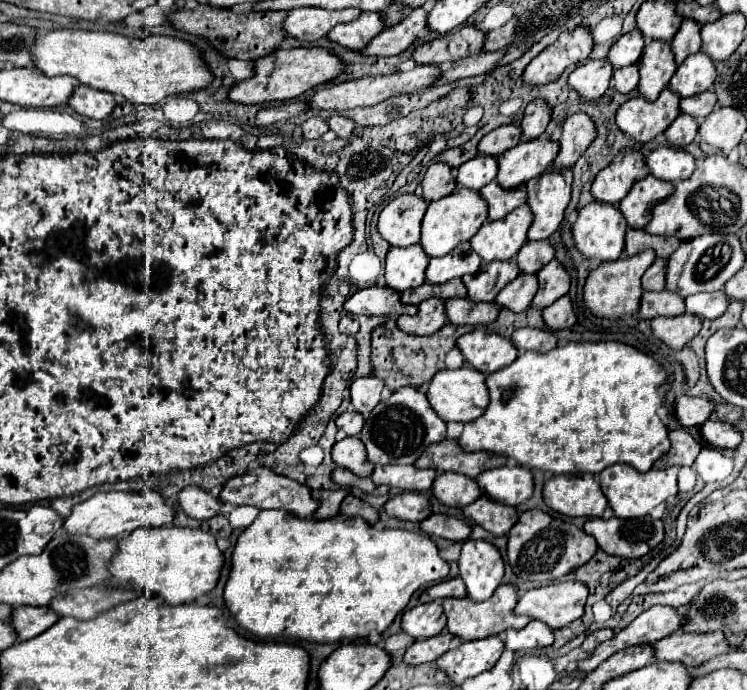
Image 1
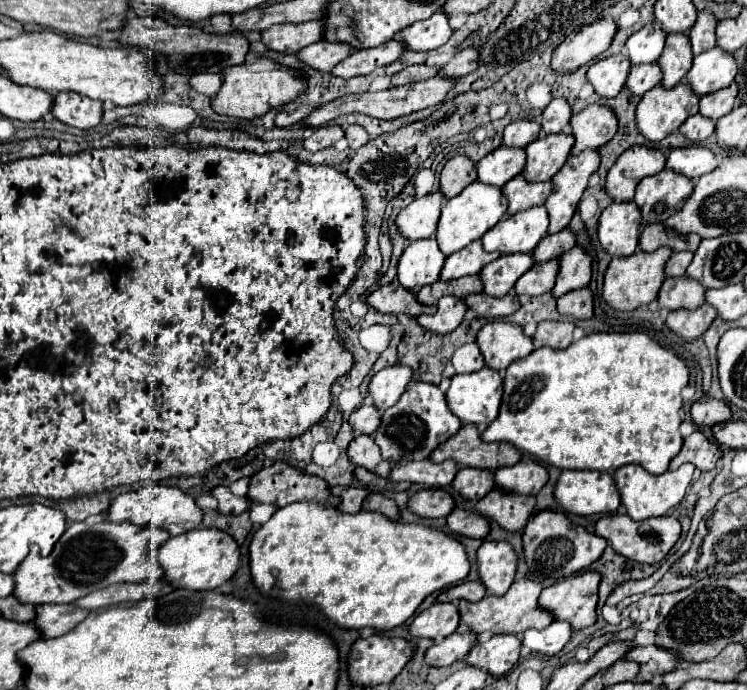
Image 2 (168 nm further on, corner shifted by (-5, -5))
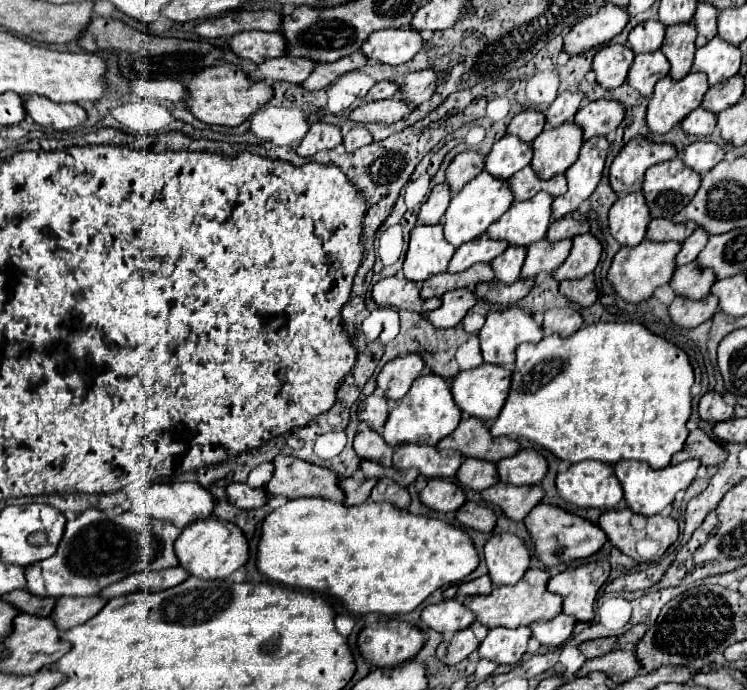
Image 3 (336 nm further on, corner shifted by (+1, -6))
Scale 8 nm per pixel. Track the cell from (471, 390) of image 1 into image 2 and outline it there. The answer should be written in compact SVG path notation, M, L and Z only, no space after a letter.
M483 367L475 373L451 377L445 393L447 405L461 423L489 425L499 411L503 393L503 379L497 371Z

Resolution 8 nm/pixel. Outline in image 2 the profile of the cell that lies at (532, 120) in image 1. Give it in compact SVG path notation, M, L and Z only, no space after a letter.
M553 99L553 103L549 103L543 113L541 113L541 127L543 133L561 133L563 127L569 123L571 119L571 107L565 99Z

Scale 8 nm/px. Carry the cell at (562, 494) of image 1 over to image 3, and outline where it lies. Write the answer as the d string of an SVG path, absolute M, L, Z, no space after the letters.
M583 460L559 472L557 492L565 502L579 508L611 510L623 498L623 488L613 466L599 460Z

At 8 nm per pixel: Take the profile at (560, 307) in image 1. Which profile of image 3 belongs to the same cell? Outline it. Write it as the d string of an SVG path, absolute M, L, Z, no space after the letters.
M589 274L589 276L577 278L577 280L563 280L561 282L561 294L575 300L581 306L591 306L597 300L595 276Z

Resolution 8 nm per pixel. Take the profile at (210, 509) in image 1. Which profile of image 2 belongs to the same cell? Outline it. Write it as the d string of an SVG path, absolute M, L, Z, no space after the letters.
M215 487L211 495L217 499L215 511L221 515L241 515L249 507L249 501L245 497L235 497L229 487Z

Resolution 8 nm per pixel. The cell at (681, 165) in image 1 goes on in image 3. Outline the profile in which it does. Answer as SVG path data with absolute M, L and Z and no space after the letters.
M693 142L683 152L683 162L701 176L725 158L725 148L715 142Z

